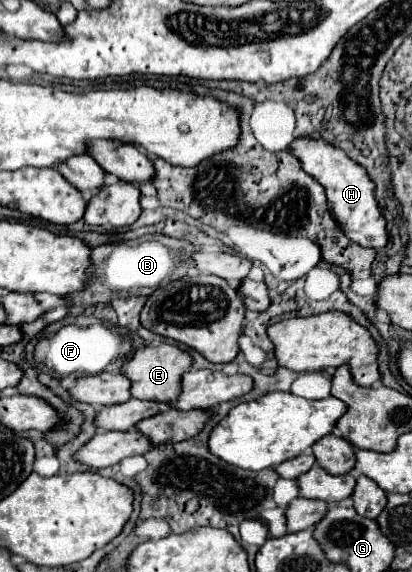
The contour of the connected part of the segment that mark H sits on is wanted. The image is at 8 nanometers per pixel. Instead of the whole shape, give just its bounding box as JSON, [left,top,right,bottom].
[288,137,388,249]

